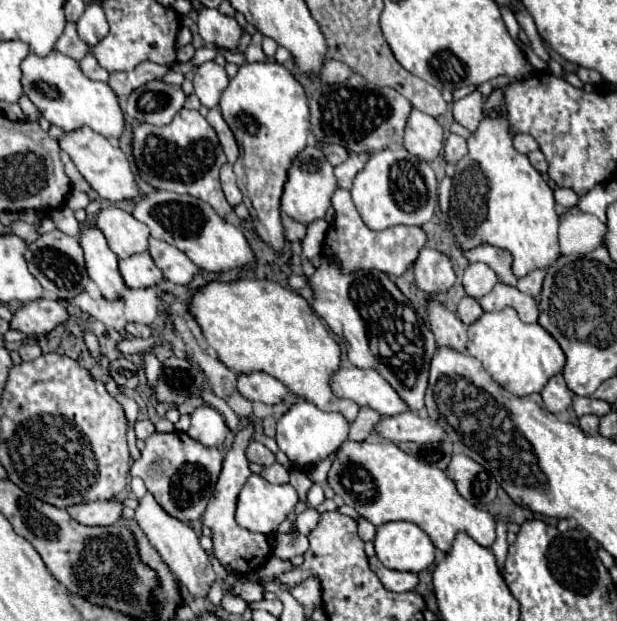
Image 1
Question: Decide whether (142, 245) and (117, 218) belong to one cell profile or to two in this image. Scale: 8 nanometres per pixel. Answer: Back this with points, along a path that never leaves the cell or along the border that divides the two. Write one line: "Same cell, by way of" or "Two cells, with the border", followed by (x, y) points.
Same cell, by way of (133, 246)

